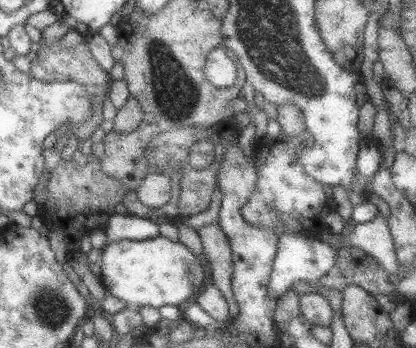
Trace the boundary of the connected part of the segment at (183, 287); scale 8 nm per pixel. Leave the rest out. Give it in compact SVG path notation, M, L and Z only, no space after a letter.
M164 236L145 240L118 240L106 243L100 258L100 280L111 296L123 300L128 308L151 306L158 309L164 304L181 307L185 299L198 292L203 284L203 267L199 256L193 255L179 241L171 242Z

